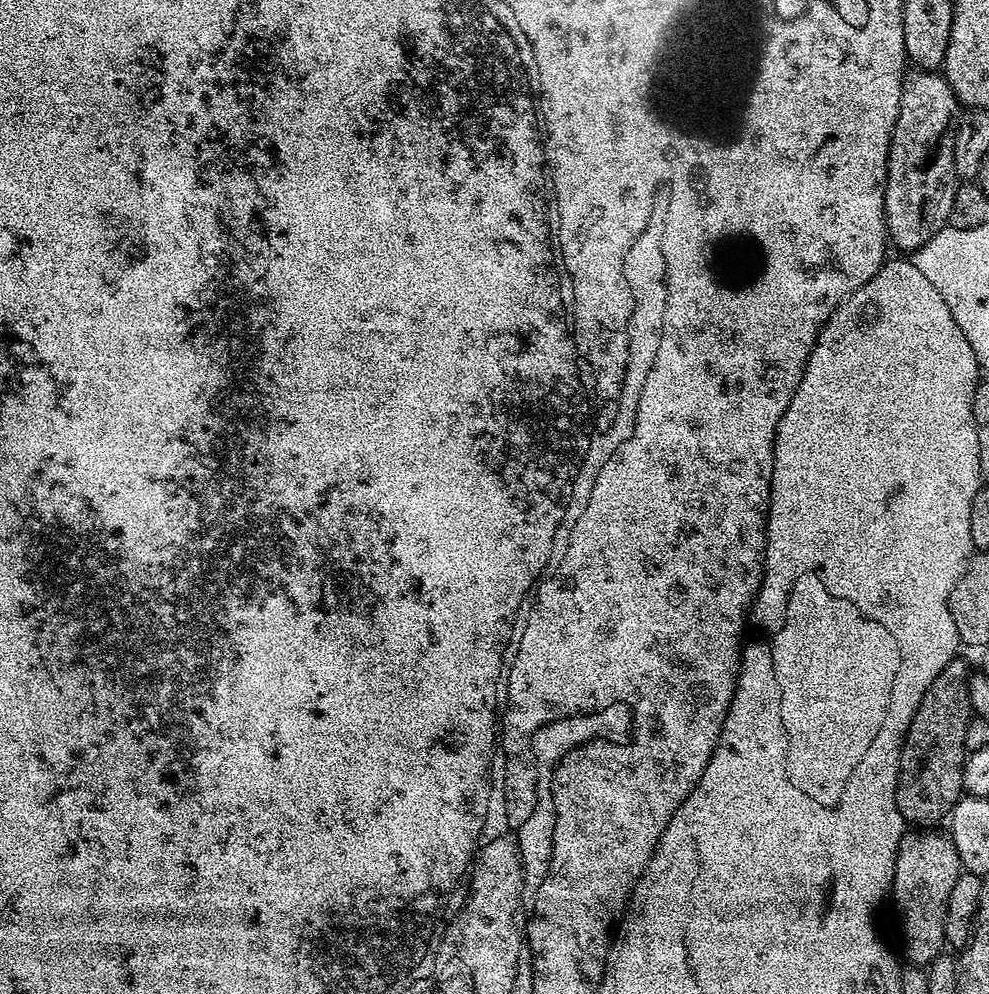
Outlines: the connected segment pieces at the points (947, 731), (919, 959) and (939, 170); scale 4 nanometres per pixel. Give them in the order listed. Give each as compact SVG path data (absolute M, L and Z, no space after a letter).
M963 658L951 660L930 682L926 698L910 722L910 730L900 751L900 781L896 783L896 810L905 821L916 826L936 826L949 815L964 792L964 731L972 712L968 689L970 667Z
M934 828L907 831L897 841L895 878L892 880L892 906L896 908L904 954L908 962L924 966L932 962L945 947L945 914L950 892L961 874L958 852L947 833Z
M912 70L905 75L898 118L888 147L888 177L884 183L884 227L889 241L900 248L920 248L948 223L958 177L954 170L954 129L958 101L948 79L936 70Z

